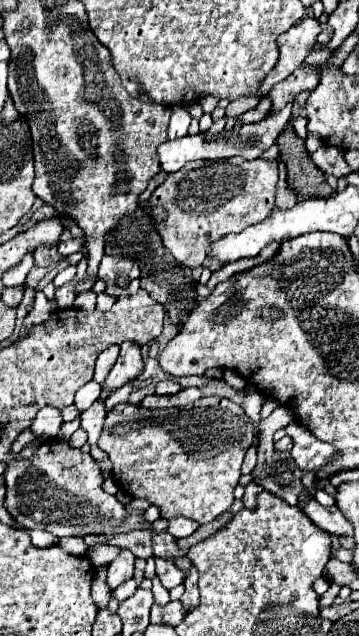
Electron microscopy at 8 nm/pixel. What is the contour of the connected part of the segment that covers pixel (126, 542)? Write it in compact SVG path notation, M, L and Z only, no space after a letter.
M134 530L128 534L116 534L108 536L104 542L118 546L118 548L128 548L132 550L138 558L148 560L152 556L152 530Z

